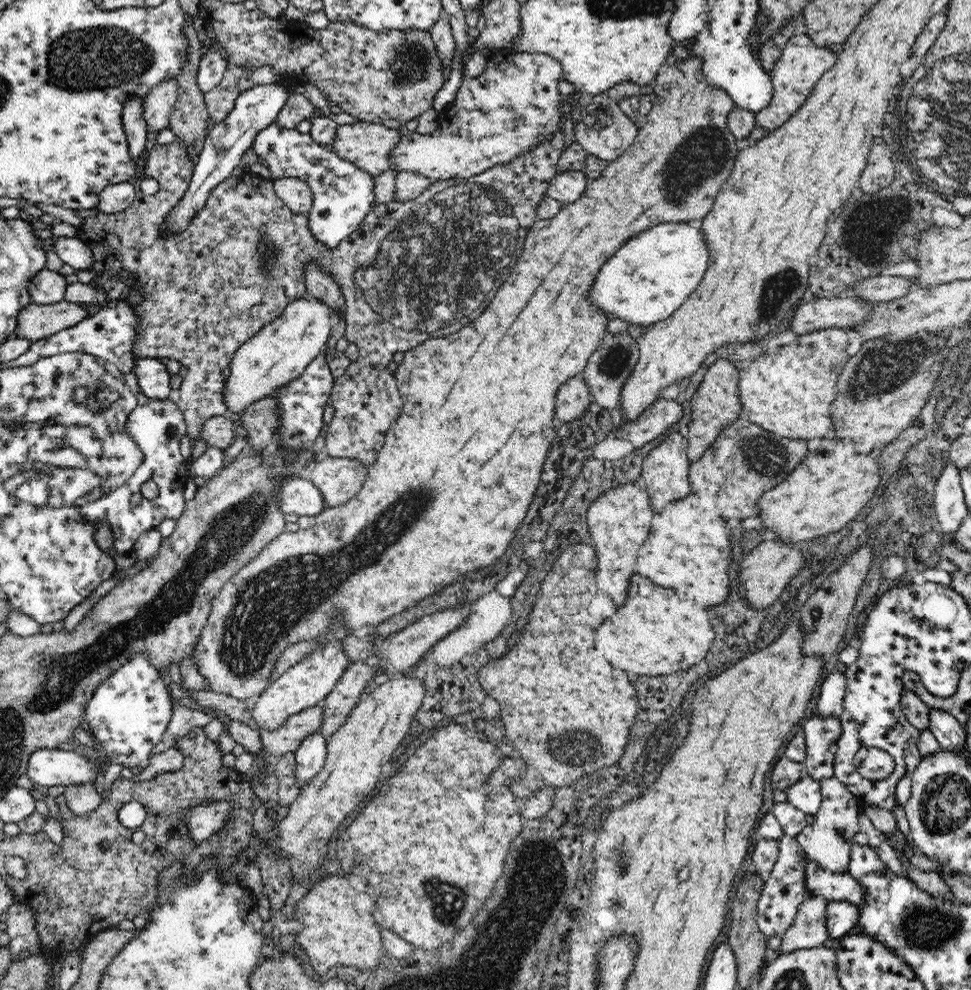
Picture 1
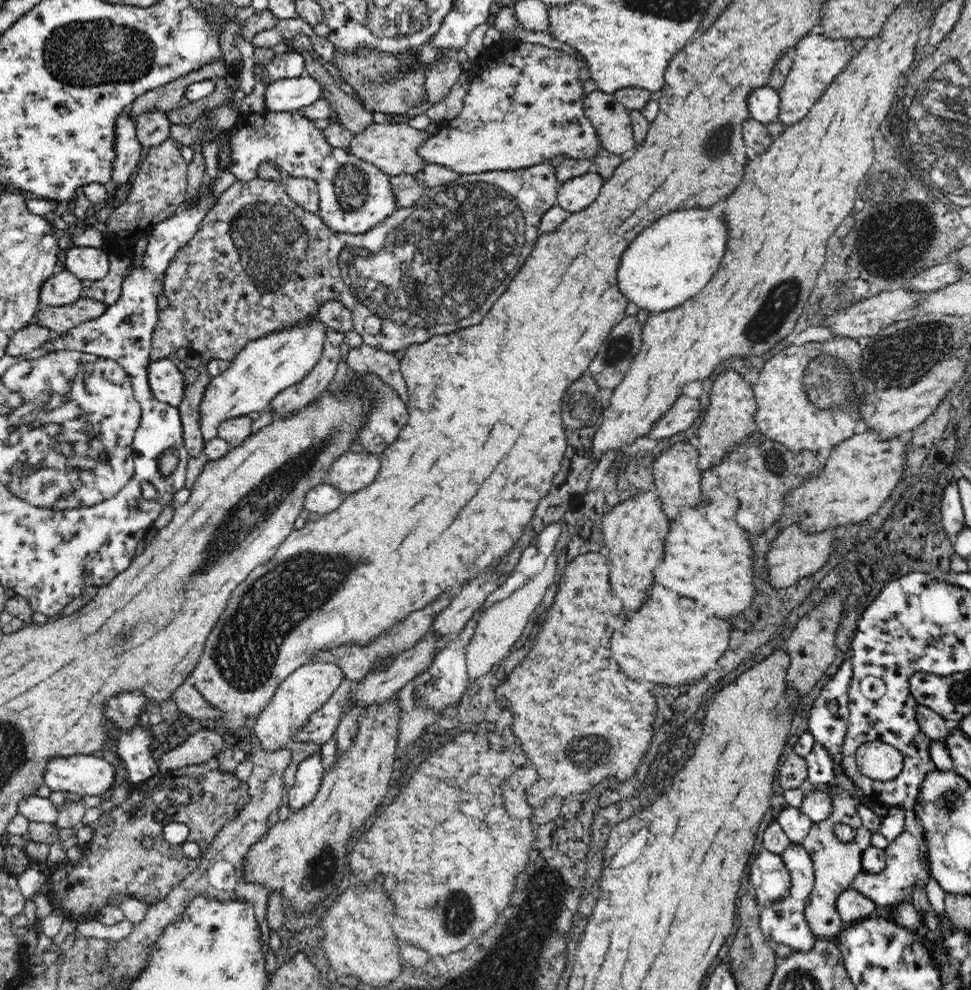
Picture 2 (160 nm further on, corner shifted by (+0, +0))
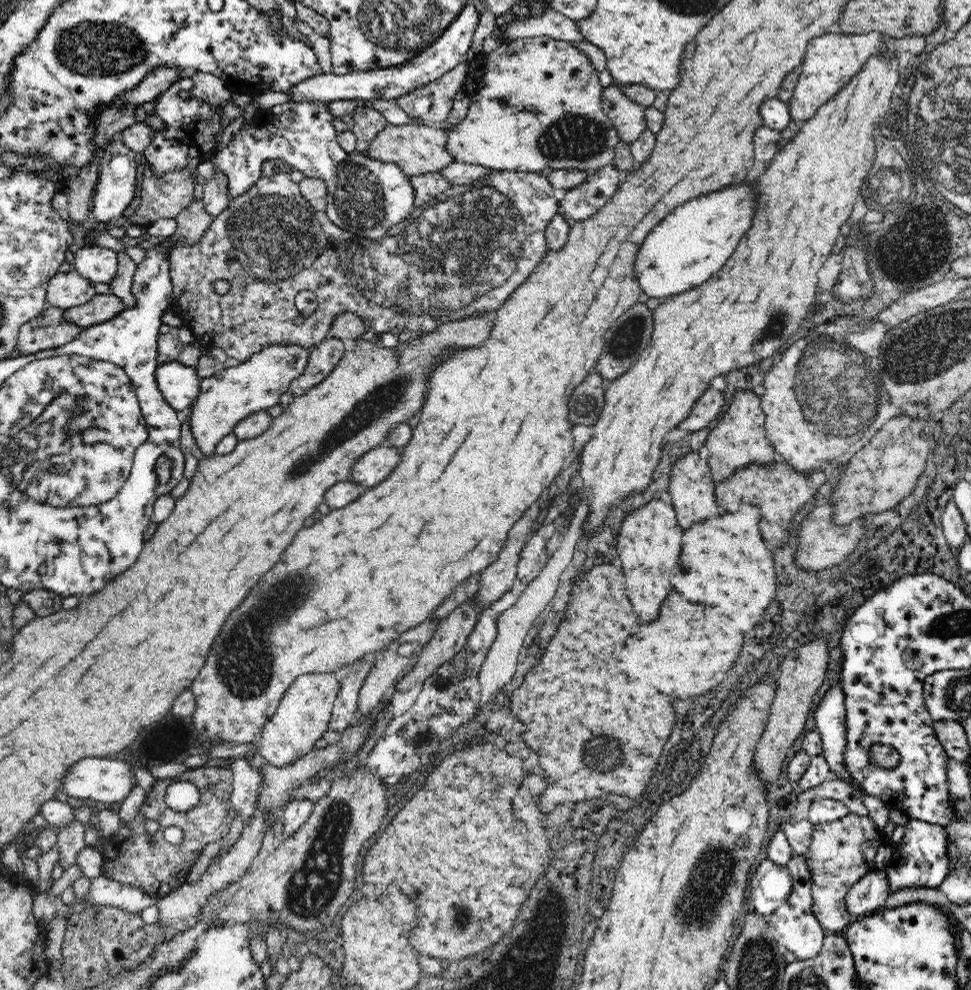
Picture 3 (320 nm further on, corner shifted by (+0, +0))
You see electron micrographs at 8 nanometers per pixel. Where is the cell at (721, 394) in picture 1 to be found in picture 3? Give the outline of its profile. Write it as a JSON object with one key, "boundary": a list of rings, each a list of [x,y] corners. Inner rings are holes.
{"boundary":[[[750,390],[735,393],[728,410],[722,414],[717,425],[710,430],[705,446],[709,452],[708,467],[712,471],[712,478],[715,482],[726,480],[736,470],[746,468],[750,464],[757,464],[758,466],[774,464],[778,459],[778,454],[767,437],[761,397]]]}

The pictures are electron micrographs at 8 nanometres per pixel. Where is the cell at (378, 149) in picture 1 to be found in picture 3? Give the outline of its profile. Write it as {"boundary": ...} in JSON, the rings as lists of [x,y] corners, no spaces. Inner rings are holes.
{"boundary":[[[412,122],[387,126],[372,140],[370,147],[365,151],[365,156],[382,162],[396,163],[406,175],[424,175],[428,173],[440,173],[442,168],[454,162],[454,156],[446,149],[446,140],[449,138],[449,130],[442,128],[430,128]]]}

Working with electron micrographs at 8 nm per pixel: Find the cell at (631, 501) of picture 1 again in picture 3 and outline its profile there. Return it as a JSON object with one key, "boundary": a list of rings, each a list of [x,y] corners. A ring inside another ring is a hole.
{"boundary":[[[668,498],[652,499],[645,505],[630,511],[623,518],[621,529],[617,535],[618,561],[621,562],[626,589],[629,591],[629,600],[632,609],[638,612],[638,616],[644,622],[654,622],[660,616],[660,606],[662,606],[664,598],[672,592],[672,584],[670,584],[672,568],[680,560],[680,552],[682,552],[682,528],[678,524],[673,505],[668,505],[668,501]]]}

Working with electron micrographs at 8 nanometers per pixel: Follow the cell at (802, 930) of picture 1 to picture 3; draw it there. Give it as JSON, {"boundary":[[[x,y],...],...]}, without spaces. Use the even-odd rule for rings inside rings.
{"boundary":[[[847,814],[840,820],[829,823],[815,824],[812,828],[811,842],[805,859],[811,872],[813,887],[812,911],[818,924],[835,934],[841,934],[853,921],[846,909],[846,894],[848,890],[866,876],[877,870],[874,866],[874,856],[883,845],[884,833],[869,815]]]}

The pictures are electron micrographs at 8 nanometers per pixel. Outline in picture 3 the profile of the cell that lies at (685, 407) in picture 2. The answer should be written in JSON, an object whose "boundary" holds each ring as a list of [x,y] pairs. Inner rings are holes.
{"boundary":[[[707,389],[692,406],[692,412],[688,414],[688,418],[684,422],[680,422],[676,428],[690,431],[706,428],[709,422],[720,416],[724,406],[726,406],[724,393],[715,389]]]}

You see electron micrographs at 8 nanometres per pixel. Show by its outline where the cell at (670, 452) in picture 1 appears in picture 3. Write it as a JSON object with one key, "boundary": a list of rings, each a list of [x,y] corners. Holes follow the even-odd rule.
{"boundary":[[[688,452],[684,456],[676,458],[672,466],[672,476],[669,482],[666,498],[672,503],[676,511],[678,524],[682,528],[692,528],[696,522],[708,520],[710,516],[720,516],[720,505],[716,503],[715,480],[706,460],[703,460],[696,452]]]}

